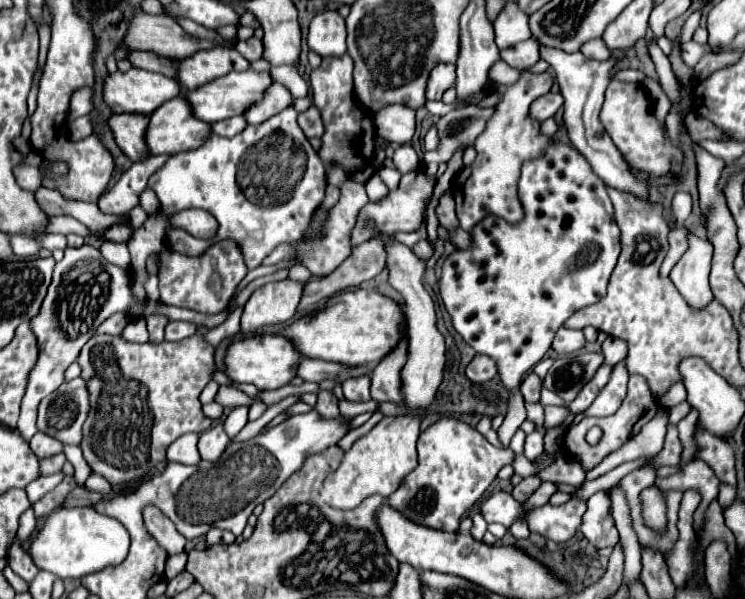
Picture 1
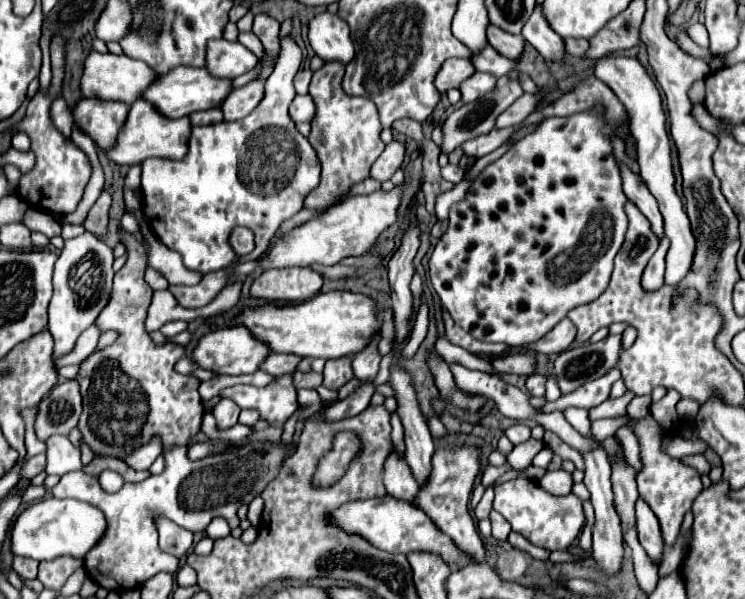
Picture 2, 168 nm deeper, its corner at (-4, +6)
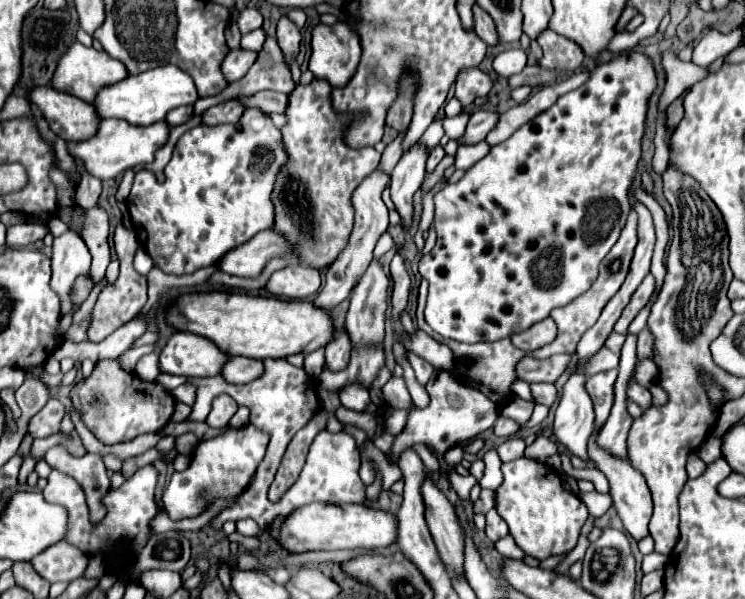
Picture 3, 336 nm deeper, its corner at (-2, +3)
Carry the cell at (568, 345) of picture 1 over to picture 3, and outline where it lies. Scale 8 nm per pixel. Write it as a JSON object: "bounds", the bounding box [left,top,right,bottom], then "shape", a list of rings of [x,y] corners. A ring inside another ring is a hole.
{"bounds":[511,318,557,352],"shape":[[[545,318],[533,324],[533,328],[527,328],[525,332],[519,332],[517,336],[513,336],[511,342],[523,352],[535,352],[545,344],[551,344],[555,338],[557,338],[557,326],[551,318]]]}

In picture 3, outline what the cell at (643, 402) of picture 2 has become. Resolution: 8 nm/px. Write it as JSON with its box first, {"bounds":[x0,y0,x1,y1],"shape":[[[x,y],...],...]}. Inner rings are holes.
{"bounds":[627,384,651,410],"shape":[[[631,384],[629,390],[627,390],[627,396],[633,402],[637,402],[641,408],[645,408],[645,410],[651,406],[651,392],[645,386],[641,386],[641,384]]]}

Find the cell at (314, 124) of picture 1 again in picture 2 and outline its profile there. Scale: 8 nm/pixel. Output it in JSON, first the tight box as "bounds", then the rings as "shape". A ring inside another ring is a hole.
{"bounds":[289,95,315,123],"shape":[[[297,95],[291,103],[291,109],[289,109],[289,115],[291,119],[297,123],[297,121],[311,121],[313,119],[313,111],[315,109],[315,103],[311,99],[311,95]]]}

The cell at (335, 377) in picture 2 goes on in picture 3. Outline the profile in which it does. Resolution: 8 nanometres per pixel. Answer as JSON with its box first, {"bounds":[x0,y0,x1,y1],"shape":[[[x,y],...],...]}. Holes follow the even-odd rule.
{"bounds":[325,332,351,372],"shape":[[[345,332],[337,334],[337,340],[325,348],[325,368],[331,372],[339,372],[347,368],[351,358],[351,342]]]}

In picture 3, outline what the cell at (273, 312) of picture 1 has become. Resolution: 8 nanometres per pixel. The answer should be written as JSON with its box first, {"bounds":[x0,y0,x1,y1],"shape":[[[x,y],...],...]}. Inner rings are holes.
{"bounds":[265,264,321,300],"shape":[[[301,264],[287,266],[287,268],[273,272],[265,284],[265,288],[273,296],[293,298],[293,300],[313,298],[319,292],[319,286],[321,286],[319,270],[309,268],[309,266],[301,266]]]}

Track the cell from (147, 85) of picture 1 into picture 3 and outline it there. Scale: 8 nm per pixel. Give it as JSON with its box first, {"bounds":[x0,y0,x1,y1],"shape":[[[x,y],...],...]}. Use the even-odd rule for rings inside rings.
{"bounds":[53,42,129,102],"shape":[[[77,42],[61,58],[61,64],[57,66],[57,72],[55,72],[53,88],[57,88],[59,92],[73,94],[85,102],[93,102],[101,88],[117,84],[119,80],[125,80],[127,76],[129,76],[129,72],[125,70],[125,64],[121,64],[121,60],[111,58],[107,52],[97,52],[95,48],[85,48],[83,44]]]}

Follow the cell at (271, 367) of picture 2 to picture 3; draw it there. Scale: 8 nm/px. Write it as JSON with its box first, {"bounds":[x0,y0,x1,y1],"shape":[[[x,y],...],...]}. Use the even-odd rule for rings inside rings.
{"bounds":[223,356,265,384],"shape":[[[233,356],[229,364],[223,368],[223,378],[231,384],[249,384],[257,378],[261,378],[265,372],[265,366],[261,360],[247,358],[247,356]]]}

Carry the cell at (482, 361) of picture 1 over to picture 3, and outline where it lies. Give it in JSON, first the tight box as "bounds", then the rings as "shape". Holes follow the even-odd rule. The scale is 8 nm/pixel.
{"bounds":[517,354,571,382],"shape":[[[559,354],[559,356],[551,356],[545,360],[535,360],[531,356],[525,356],[519,364],[517,364],[517,378],[525,380],[525,382],[555,382],[569,366],[571,356],[567,354]]]}

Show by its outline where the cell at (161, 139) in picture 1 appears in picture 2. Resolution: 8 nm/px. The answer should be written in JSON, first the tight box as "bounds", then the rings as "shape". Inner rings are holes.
{"bounds":[105,101,191,165],"shape":[[[141,101],[133,103],[127,115],[125,125],[121,127],[115,145],[105,151],[107,159],[117,163],[117,165],[139,165],[149,157],[163,157],[163,159],[179,159],[187,155],[187,141],[191,135],[191,123],[189,117],[179,117],[179,119],[169,119],[163,117],[151,103]]]}

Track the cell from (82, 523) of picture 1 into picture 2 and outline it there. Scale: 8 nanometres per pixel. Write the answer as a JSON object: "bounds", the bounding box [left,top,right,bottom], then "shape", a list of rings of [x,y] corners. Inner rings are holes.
{"bounds":[11,497,107,561],"shape":[[[45,497],[31,503],[13,523],[11,529],[11,553],[19,557],[29,557],[35,561],[51,561],[55,557],[71,555],[83,559],[87,551],[103,537],[107,521],[97,507],[81,503],[77,499],[55,499]]]}

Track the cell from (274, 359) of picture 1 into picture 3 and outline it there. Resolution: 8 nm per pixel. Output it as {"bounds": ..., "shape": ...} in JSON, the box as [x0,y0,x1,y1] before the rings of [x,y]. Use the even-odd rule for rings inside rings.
{"bounds":[159,332,229,378],"shape":[[[177,332],[171,336],[165,350],[161,352],[159,368],[167,374],[207,378],[221,376],[221,370],[229,362],[229,358],[229,354],[225,354],[205,336]]]}

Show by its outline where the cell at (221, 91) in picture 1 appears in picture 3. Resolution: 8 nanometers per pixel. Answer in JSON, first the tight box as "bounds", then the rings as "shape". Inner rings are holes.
{"bounds":[93,64,199,126],"shape":[[[167,64],[167,66],[159,66],[149,72],[129,76],[117,84],[101,88],[101,92],[93,104],[99,108],[101,118],[123,118],[131,124],[149,126],[149,124],[165,120],[165,116],[171,110],[175,110],[179,106],[193,106],[197,100],[199,100],[199,94],[197,94],[197,88],[195,88],[191,76],[181,72],[181,68]]]}

